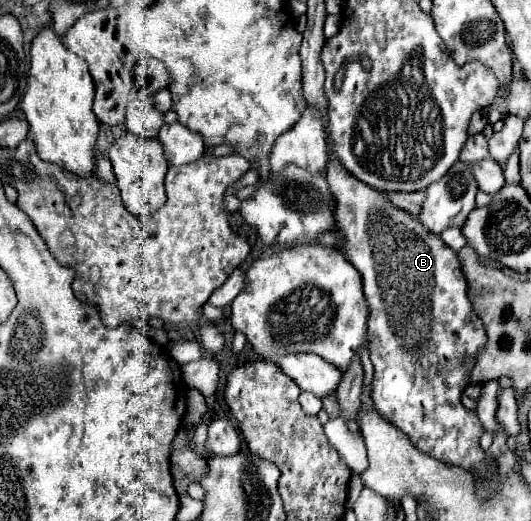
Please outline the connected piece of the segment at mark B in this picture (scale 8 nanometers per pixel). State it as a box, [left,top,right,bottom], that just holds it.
[326,149,486,469]

